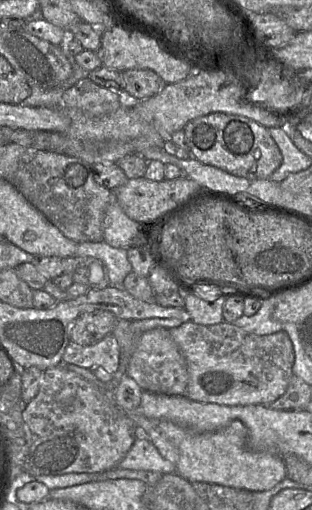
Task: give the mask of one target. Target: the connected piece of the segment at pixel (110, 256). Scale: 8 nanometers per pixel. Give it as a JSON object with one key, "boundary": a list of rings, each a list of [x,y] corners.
{"boundary":[[[104,241],[78,243],[75,256],[93,257],[102,261],[113,286],[121,287],[126,275],[132,271],[127,248],[115,248]]]}

